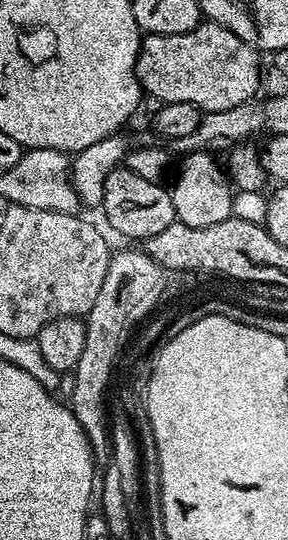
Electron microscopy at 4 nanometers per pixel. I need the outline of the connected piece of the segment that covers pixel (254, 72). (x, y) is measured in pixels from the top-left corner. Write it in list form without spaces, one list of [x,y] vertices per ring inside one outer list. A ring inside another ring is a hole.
[[[203,21],[191,33],[175,33],[174,35],[145,35],[141,41],[141,49],[137,58],[137,79],[141,82],[141,90],[146,96],[158,99],[158,104],[190,103],[202,113],[235,109],[235,105],[243,105],[254,98],[253,95],[261,87],[261,59],[256,47],[247,41],[235,37],[231,29],[219,26],[212,21]]]

